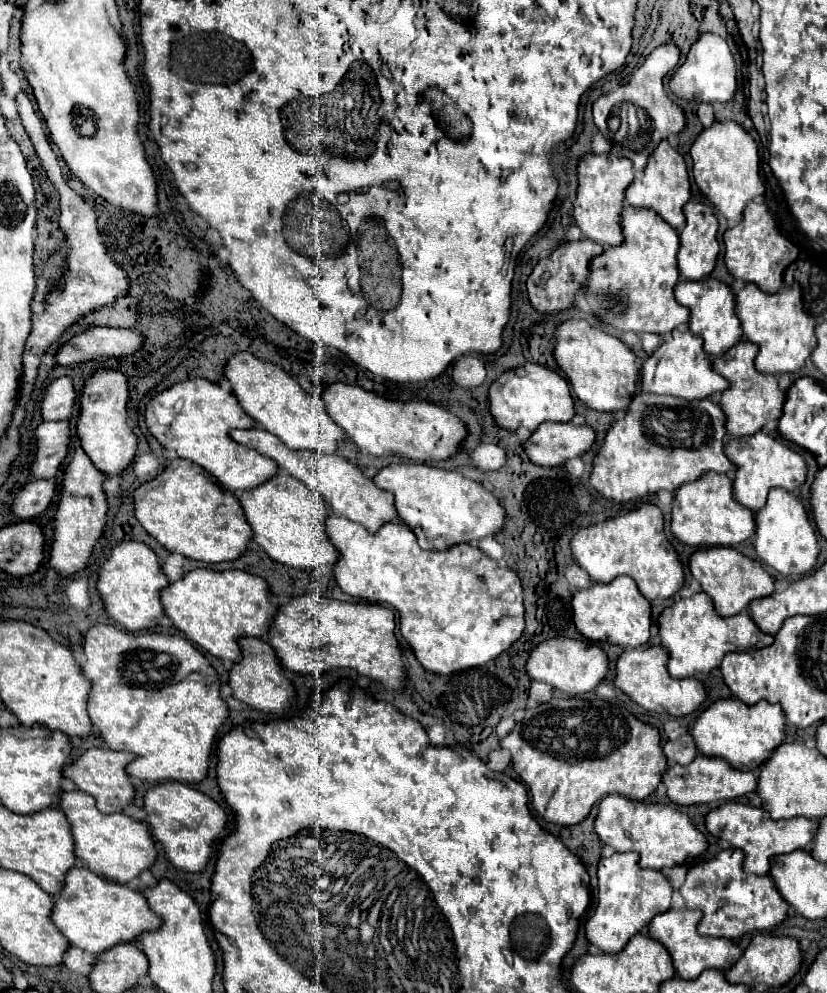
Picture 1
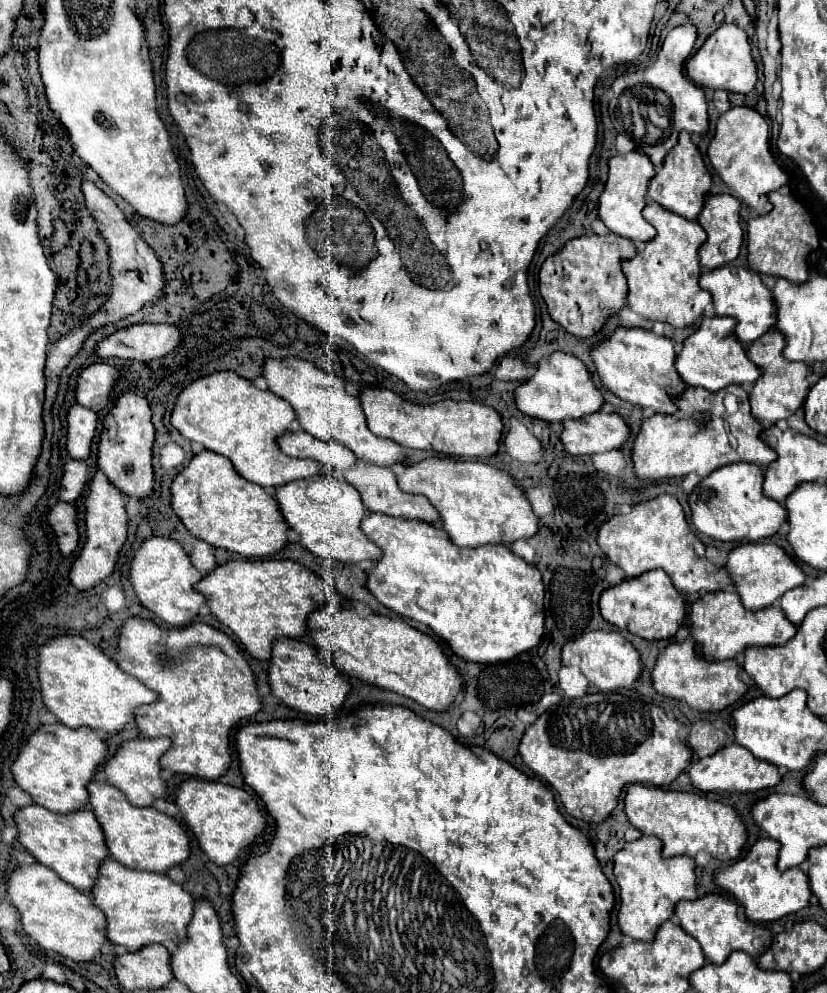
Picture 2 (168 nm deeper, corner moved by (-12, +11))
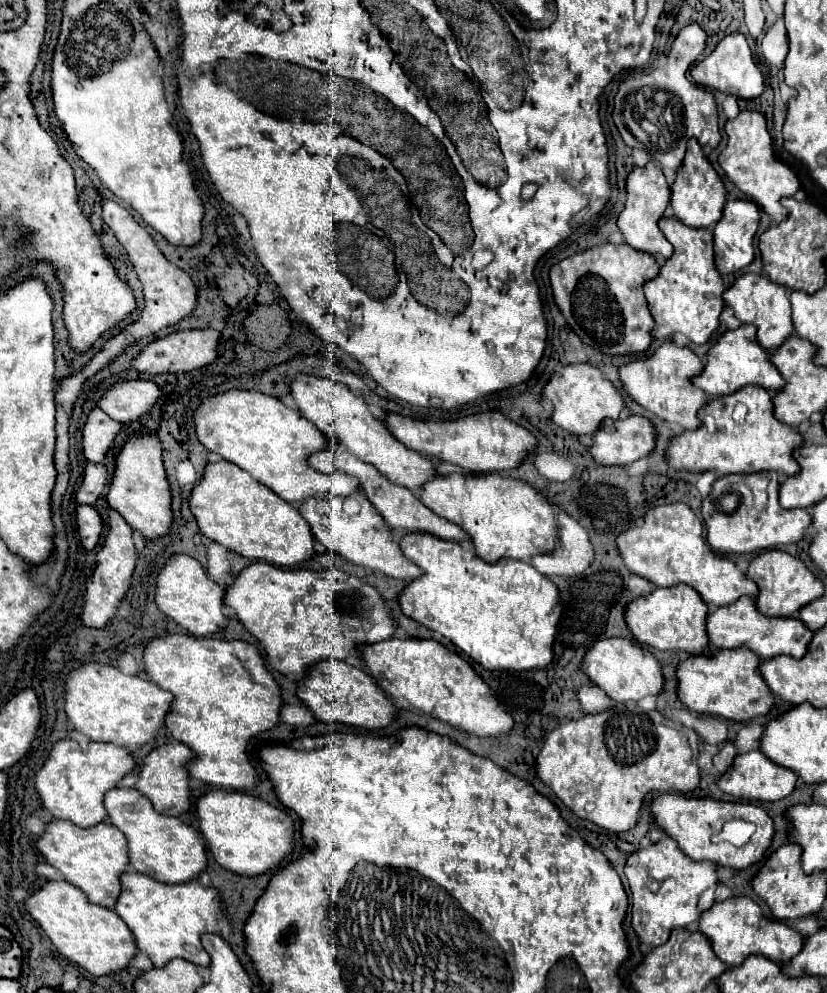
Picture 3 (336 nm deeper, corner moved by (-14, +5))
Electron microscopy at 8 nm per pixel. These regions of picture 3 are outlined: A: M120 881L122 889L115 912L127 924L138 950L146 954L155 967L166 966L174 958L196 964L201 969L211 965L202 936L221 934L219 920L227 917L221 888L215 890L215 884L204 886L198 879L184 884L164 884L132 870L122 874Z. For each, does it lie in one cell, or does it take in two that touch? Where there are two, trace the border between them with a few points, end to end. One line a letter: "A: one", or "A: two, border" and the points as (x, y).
A: one

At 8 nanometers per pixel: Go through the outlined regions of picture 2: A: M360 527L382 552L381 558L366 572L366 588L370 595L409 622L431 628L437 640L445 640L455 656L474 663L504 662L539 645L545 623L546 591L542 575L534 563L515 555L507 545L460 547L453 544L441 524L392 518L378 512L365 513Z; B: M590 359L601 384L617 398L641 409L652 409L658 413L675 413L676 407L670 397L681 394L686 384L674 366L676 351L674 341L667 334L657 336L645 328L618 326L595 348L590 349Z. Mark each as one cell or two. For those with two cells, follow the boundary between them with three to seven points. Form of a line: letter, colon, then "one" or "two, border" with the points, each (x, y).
A: one
B: one

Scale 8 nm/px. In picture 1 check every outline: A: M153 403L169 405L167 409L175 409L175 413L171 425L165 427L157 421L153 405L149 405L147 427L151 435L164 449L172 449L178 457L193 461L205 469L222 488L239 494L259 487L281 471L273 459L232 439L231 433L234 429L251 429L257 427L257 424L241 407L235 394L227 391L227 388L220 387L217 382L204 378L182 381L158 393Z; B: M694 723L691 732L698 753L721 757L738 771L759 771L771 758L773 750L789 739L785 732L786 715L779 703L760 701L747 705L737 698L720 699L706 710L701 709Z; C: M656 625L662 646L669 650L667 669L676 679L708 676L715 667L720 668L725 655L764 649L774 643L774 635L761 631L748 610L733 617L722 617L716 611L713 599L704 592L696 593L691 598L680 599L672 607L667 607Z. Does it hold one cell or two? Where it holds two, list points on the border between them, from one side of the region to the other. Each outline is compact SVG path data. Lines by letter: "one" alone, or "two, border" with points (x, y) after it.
A: one
B: one
C: one

